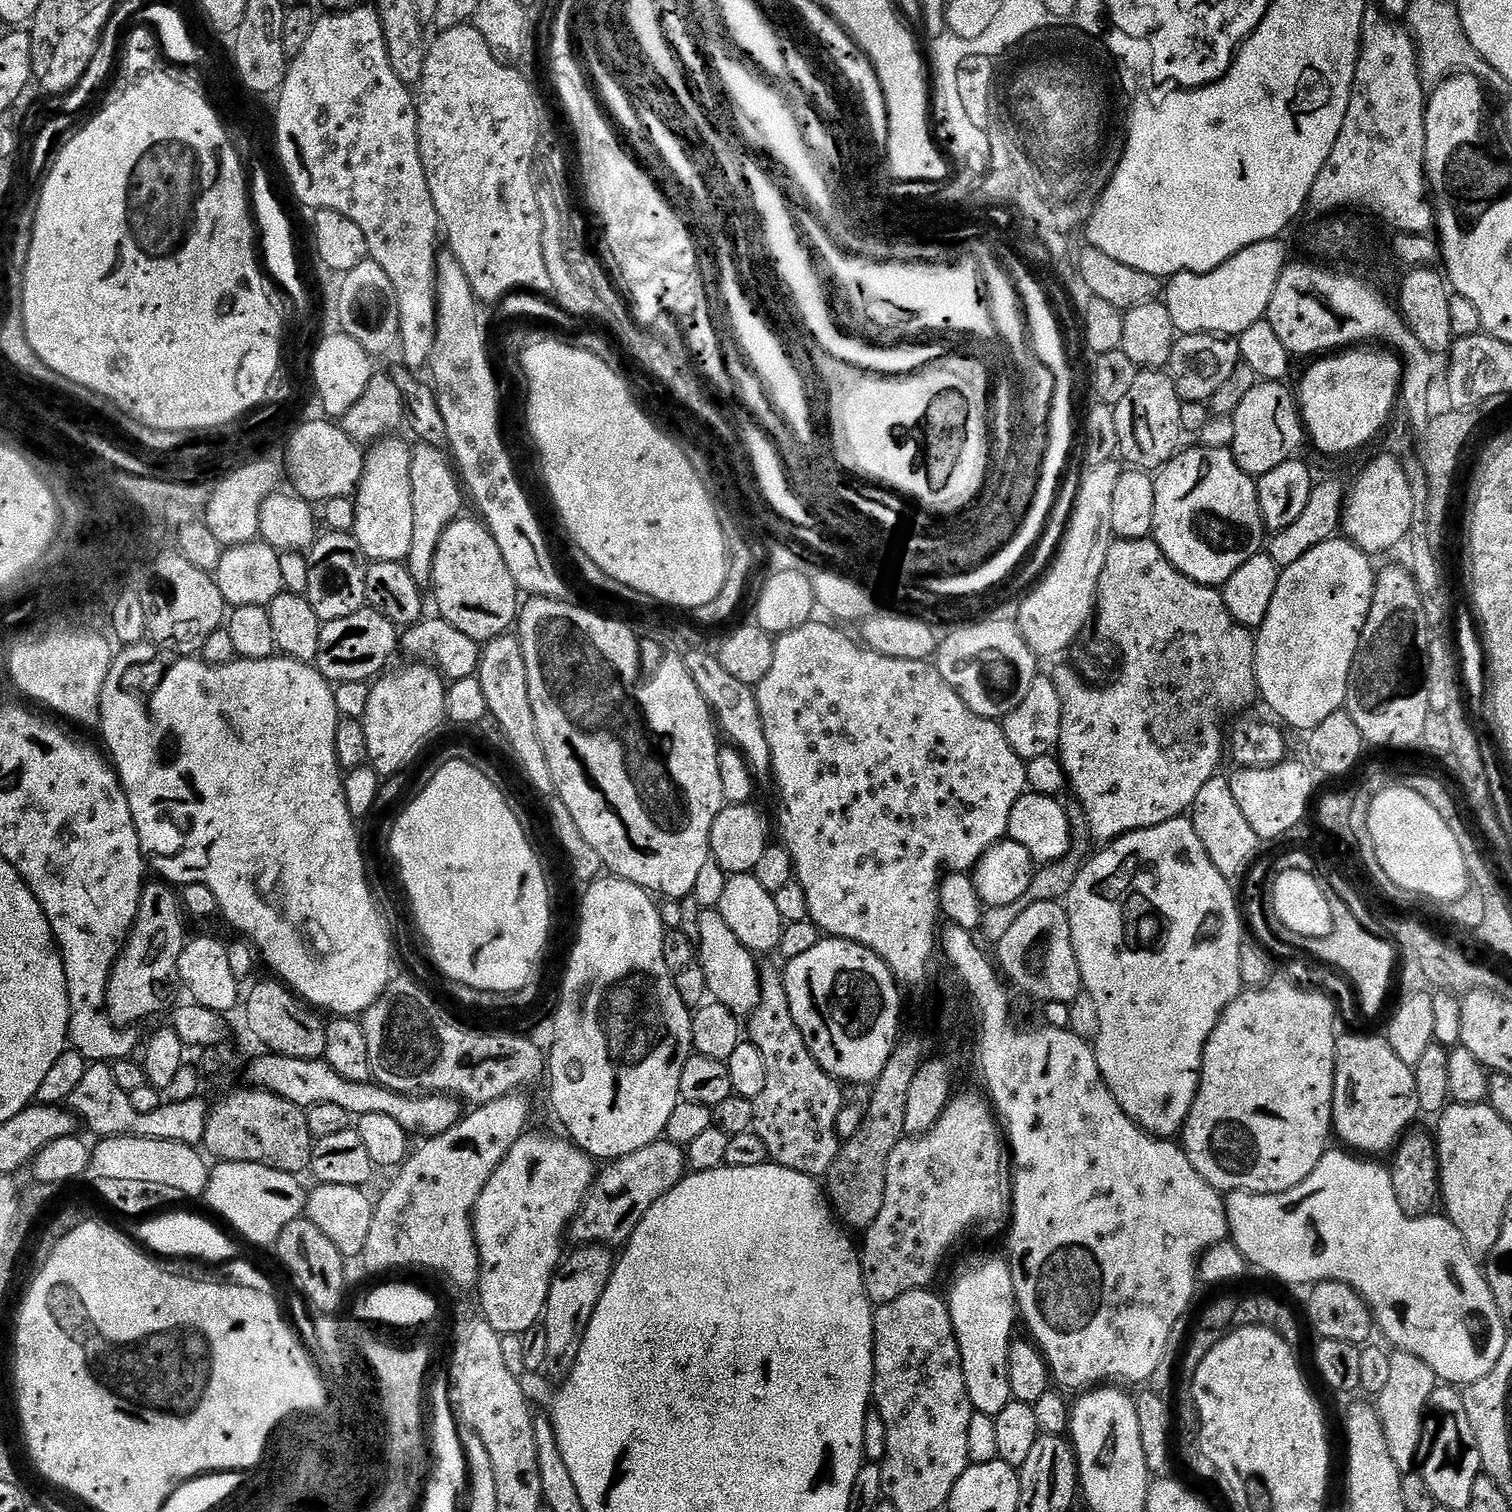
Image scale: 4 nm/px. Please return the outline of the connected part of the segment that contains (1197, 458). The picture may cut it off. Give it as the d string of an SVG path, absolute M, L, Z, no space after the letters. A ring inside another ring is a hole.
M1195 447L1177 451L1155 473L1152 536L1183 576L1199 584L1222 586L1265 543L1257 481L1240 469L1229 449Z

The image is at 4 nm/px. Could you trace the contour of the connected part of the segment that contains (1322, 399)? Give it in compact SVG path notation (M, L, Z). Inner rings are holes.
M1344 350L1317 359L1300 380L1298 407L1307 439L1328 456L1344 456L1368 444L1384 428L1392 407L1397 407L1402 364L1391 351Z

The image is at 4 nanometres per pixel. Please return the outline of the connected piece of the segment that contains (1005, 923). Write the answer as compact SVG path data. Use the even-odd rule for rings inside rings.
M1068 798L1063 801L1064 811L1068 813L1068 825L1072 828L1072 845L1067 854L1061 860L1055 860L1049 864L1040 864L1032 873L1030 886L1026 886L1026 894L1007 906L987 907L983 914L983 920L978 929L979 937L992 942L992 945L999 945L999 942L1006 936L1010 927L1014 926L1015 919L1025 910L1030 910L1038 902L1060 902L1067 897L1068 891L1074 886L1078 874L1084 869L1085 860L1089 859L1088 844L1090 845L1090 833L1088 823L1084 817L1082 806L1075 798Z

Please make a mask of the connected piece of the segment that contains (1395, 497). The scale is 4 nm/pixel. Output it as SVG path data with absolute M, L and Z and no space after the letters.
M1395 455L1376 456L1356 476L1347 489L1342 517L1342 532L1351 544L1364 552L1388 552L1395 544L1405 543L1414 501L1401 461Z

